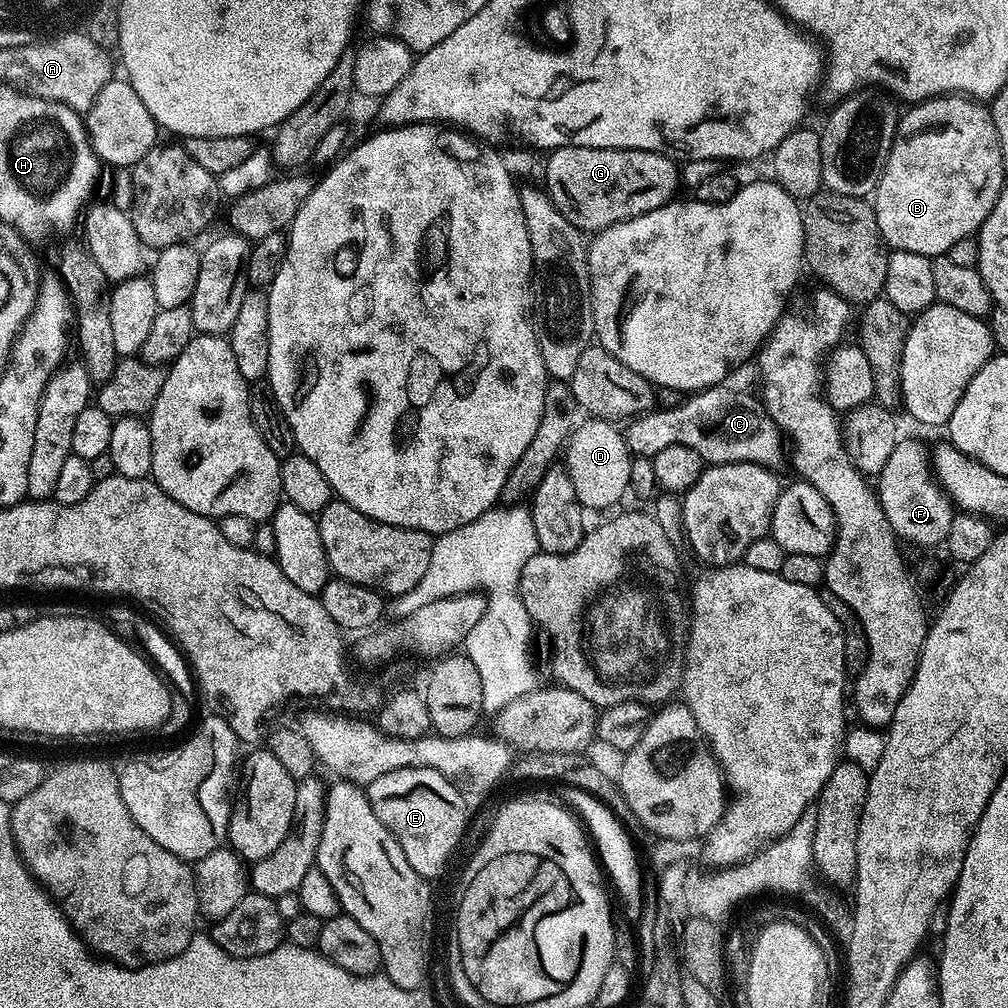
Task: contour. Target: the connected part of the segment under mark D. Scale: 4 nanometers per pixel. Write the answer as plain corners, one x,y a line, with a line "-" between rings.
588,418
585,421
585,424
584,421
577,423
576,431
572,433
566,445
566,456
568,452
566,467
570,474
570,482
574,482
574,494
578,494
578,502
585,509
612,508
624,495
629,495
630,466
634,457
628,451
623,431
615,423
599,418

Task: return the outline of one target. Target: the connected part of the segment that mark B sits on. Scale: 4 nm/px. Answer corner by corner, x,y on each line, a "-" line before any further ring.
945,94
913,103
909,107
912,109
901,115
882,178
870,200
876,212
878,230
889,249
929,258
945,255
954,242
976,236
990,210
994,210
1001,190
1006,187
1006,166
1002,162
994,118
991,111
980,104
983,103
979,99
963,94

